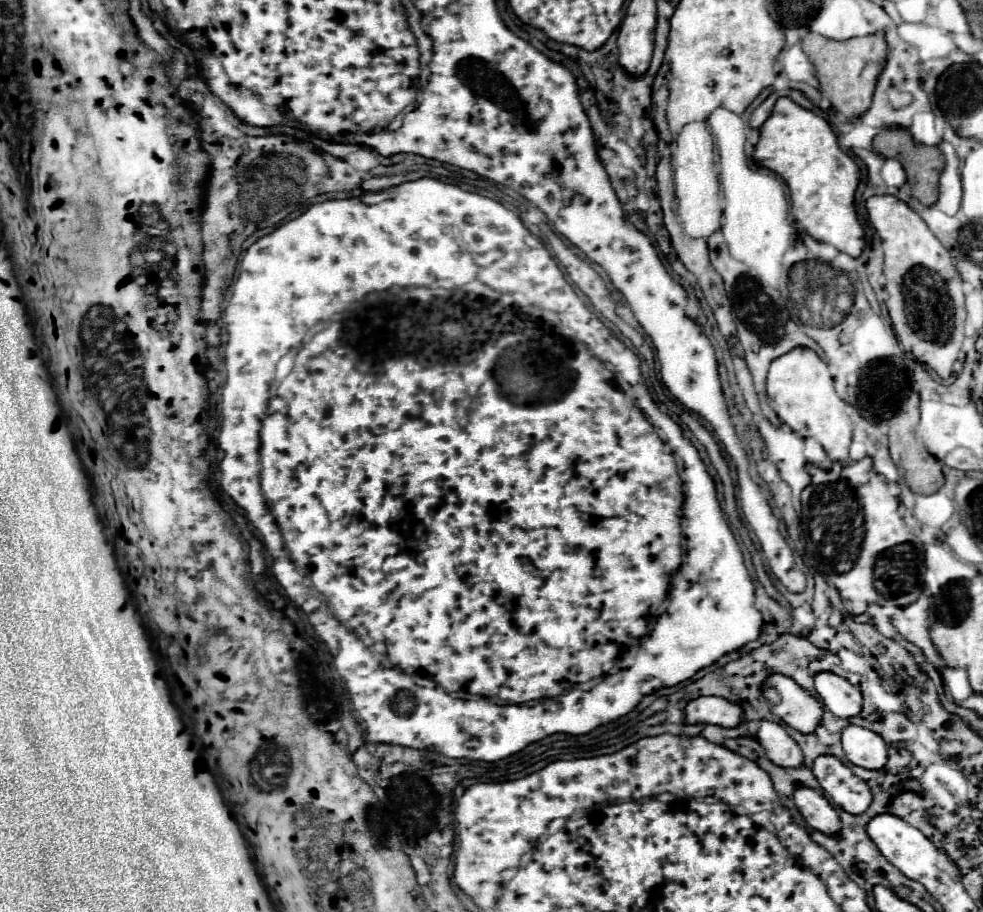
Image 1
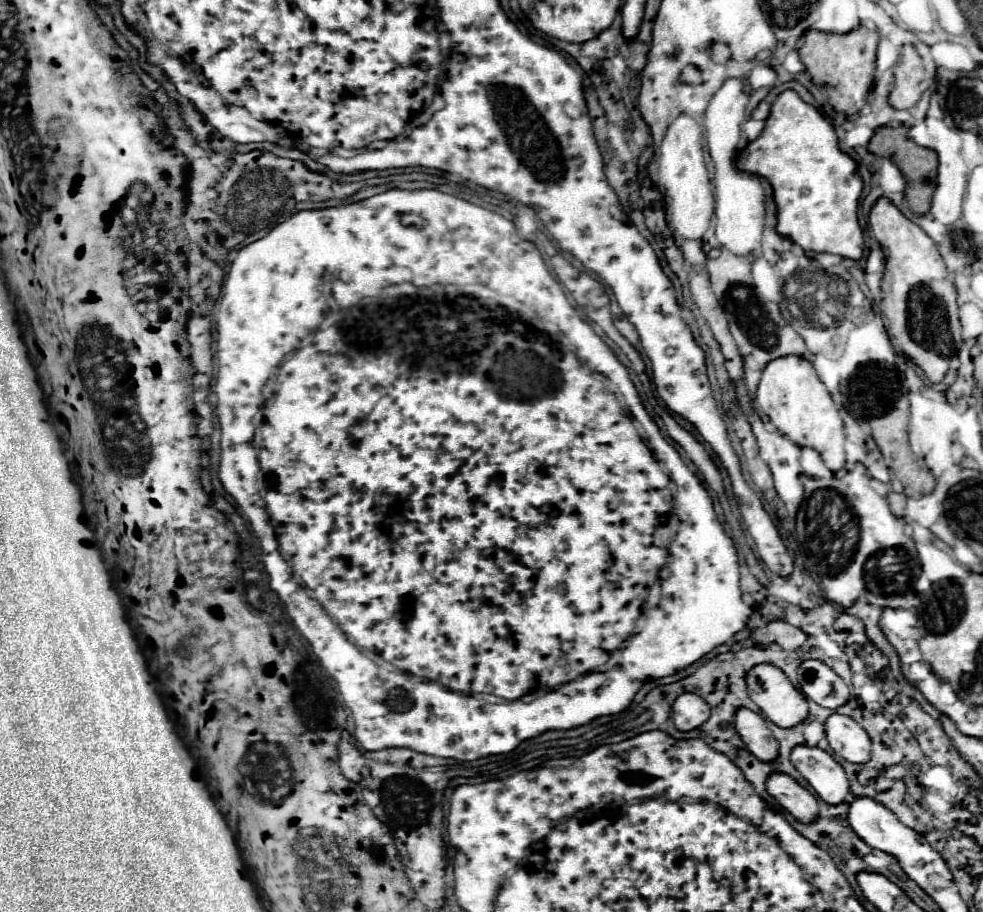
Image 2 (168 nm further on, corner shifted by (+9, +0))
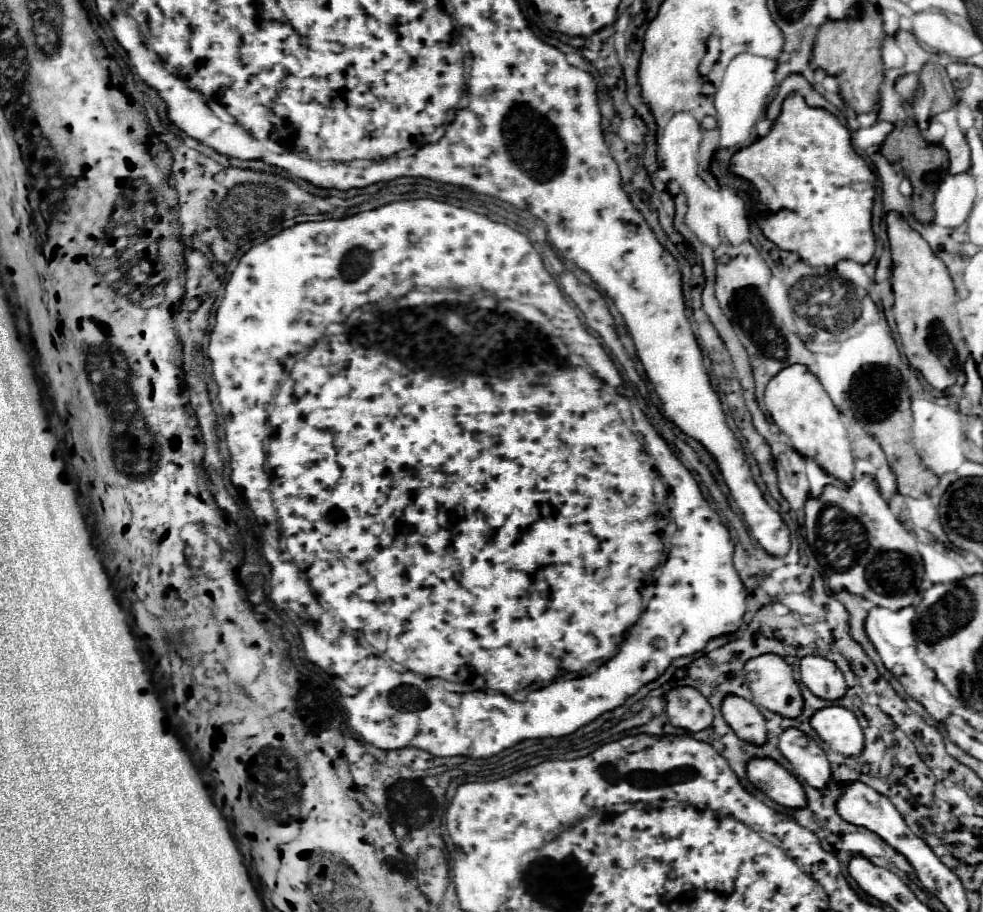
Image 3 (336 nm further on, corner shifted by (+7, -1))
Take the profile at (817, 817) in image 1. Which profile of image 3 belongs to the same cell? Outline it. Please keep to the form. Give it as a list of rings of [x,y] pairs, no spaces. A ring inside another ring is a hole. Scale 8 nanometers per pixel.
[[[754,757],[746,763],[746,771],[750,783],[754,783],[754,787],[758,787],[776,803],[792,809],[806,805],[806,795],[800,781],[790,775],[780,763],[774,763],[774,759]]]

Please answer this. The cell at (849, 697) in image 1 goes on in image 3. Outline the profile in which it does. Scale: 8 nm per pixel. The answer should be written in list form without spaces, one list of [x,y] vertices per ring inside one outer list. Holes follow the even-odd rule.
[[[806,655],[800,661],[802,683],[820,699],[842,699],[846,693],[846,681],[842,671],[828,659]]]

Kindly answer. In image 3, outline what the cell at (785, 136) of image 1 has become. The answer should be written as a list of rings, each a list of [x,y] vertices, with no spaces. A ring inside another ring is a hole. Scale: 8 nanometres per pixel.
[[[790,95],[784,101],[782,113],[774,121],[772,131],[732,155],[730,173],[748,179],[756,187],[758,213],[762,213],[762,217],[756,217],[756,225],[760,227],[764,237],[776,243],[780,249],[798,253],[812,267],[834,267],[842,259],[850,259],[856,263],[868,263],[872,259],[876,249],[872,233],[876,175],[872,173],[868,163],[854,151],[850,143],[850,131],[826,109],[808,107],[800,95]]]

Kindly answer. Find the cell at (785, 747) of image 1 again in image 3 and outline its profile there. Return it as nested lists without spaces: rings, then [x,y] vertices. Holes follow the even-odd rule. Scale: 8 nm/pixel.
[[[726,695],[726,699],[722,701],[722,715],[742,741],[754,745],[762,745],[766,741],[766,719],[748,699],[738,695]]]

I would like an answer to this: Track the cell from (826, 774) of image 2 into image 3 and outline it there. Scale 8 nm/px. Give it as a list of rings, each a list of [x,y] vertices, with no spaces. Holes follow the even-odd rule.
[[[788,727],[778,737],[778,749],[794,767],[794,773],[808,785],[824,789],[830,781],[830,763],[820,745],[796,727]]]

